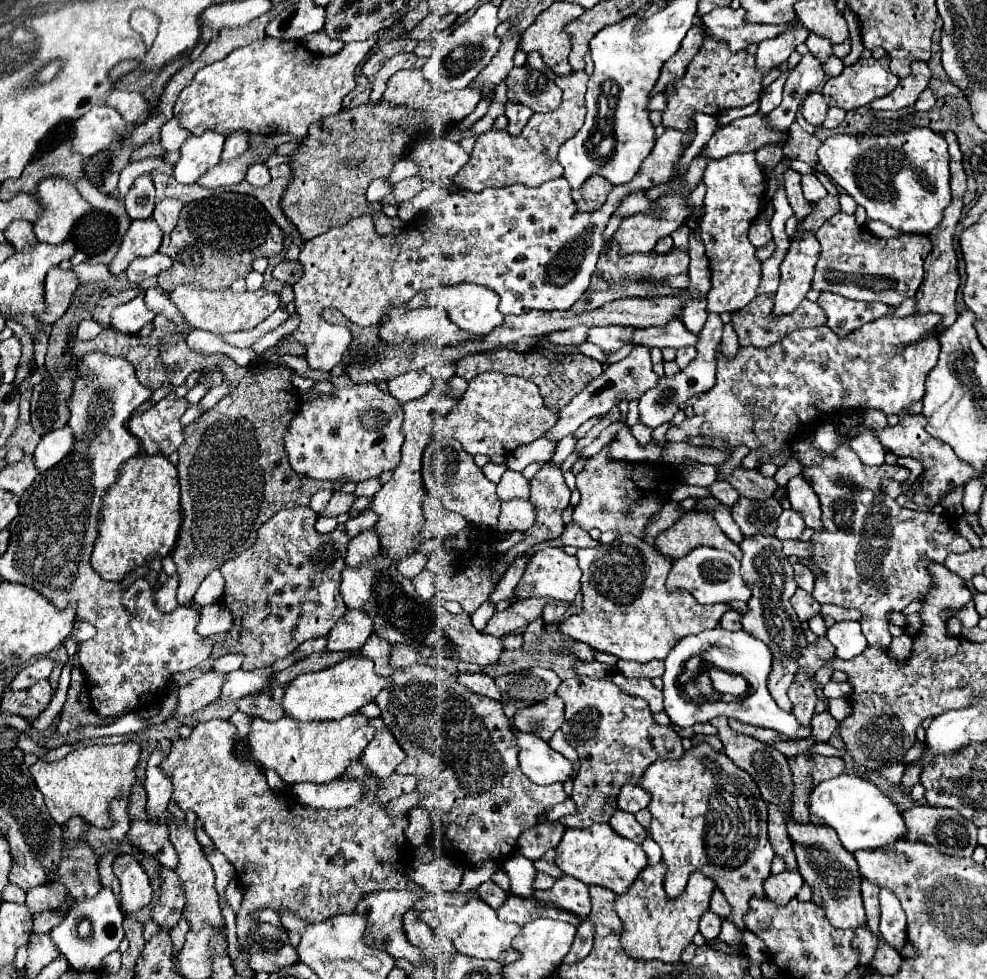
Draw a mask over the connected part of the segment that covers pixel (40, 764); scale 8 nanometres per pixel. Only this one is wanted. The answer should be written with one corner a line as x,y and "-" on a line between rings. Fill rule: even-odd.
125,742
117,746
81,746
71,750
57,762
37,760
29,770
35,778
39,792
45,798
45,806
57,824
67,824
73,816
83,818
87,824
97,828
111,828
113,820
109,814
111,800
129,798
137,780
135,768
141,760
141,746
137,742

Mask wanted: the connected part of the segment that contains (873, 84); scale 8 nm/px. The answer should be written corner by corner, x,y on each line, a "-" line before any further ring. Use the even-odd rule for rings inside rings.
869,58
845,68
841,76
829,78
823,86
823,94
831,96
831,106
849,112
889,94
897,84
899,78
889,70
889,58

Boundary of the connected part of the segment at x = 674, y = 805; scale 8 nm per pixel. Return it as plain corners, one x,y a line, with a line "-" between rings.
709,744
693,746
683,754
681,760
653,762
643,774
641,786
651,792
649,812
653,816
649,834
663,850
663,862
667,864
665,892
669,898
677,898
685,890
689,874
699,870
709,876
719,888
711,896
711,910
721,918
729,916
743,926
747,902
751,896
763,898
763,878
771,874
771,860
775,856
767,836
767,804
759,794
753,778
733,764
723,752
715,752

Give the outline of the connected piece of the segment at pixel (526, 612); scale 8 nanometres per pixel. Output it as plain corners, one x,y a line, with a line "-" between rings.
527,598
527,600
515,602
507,610
503,610
499,614
493,614
493,618
487,622
483,632
491,634
495,638
511,634
519,628
529,626
535,618
539,618
543,614
545,606
547,606
545,598

